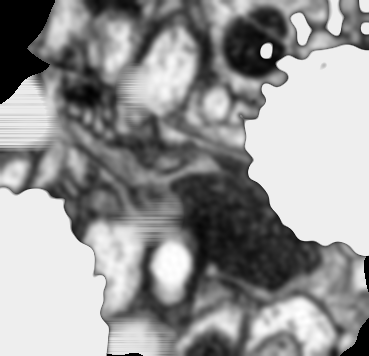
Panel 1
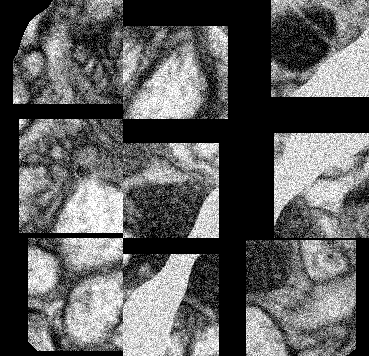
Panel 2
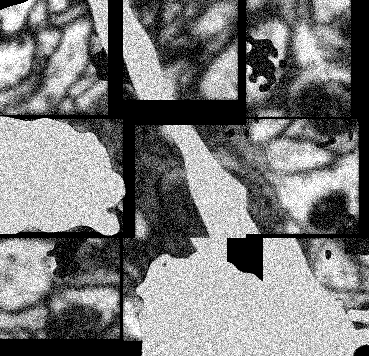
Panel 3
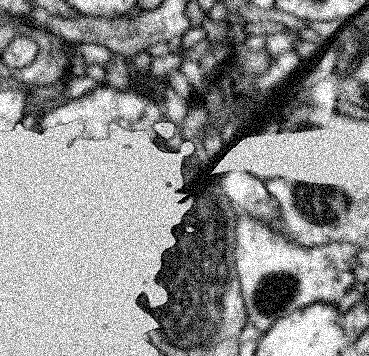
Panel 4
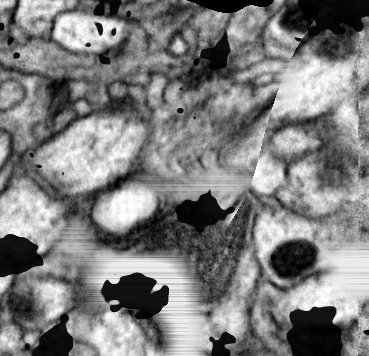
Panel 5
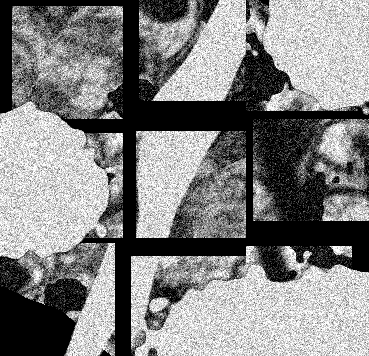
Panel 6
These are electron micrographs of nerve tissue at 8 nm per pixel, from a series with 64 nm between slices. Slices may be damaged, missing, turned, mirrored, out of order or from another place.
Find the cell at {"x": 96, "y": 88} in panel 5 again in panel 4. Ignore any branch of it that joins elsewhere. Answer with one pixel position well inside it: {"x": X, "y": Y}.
{"x": 118, "y": 75}

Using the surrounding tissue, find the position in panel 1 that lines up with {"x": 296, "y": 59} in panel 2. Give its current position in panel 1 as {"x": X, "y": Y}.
{"x": 257, "y": 66}

